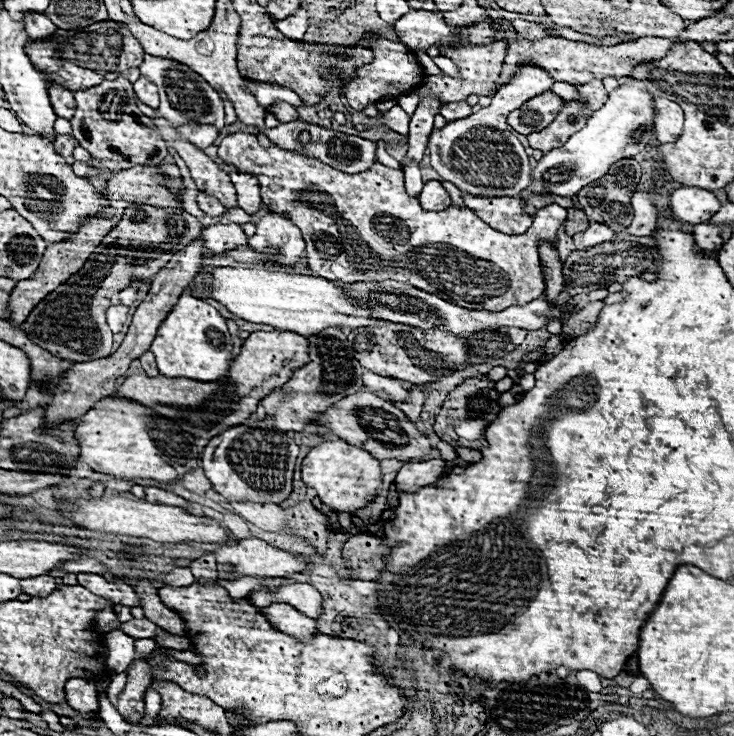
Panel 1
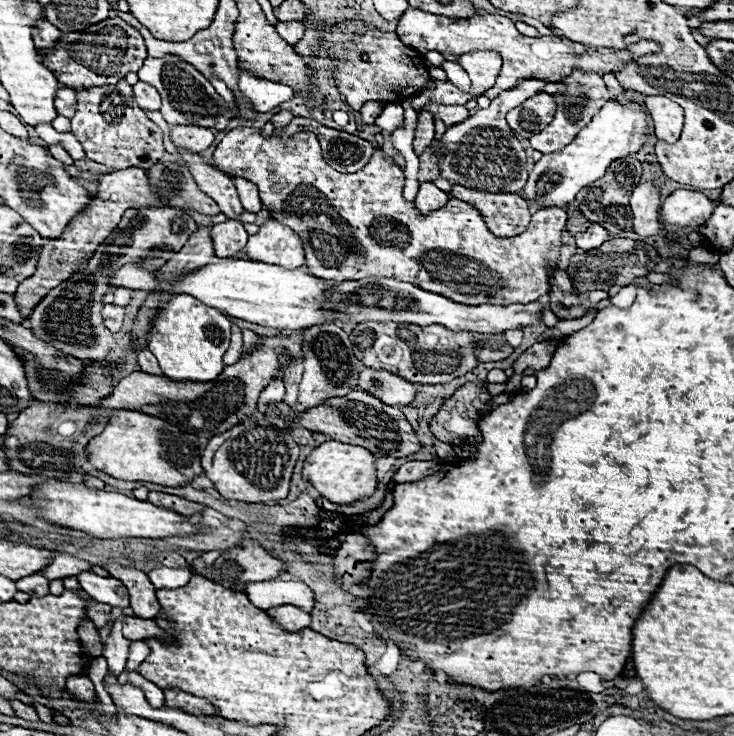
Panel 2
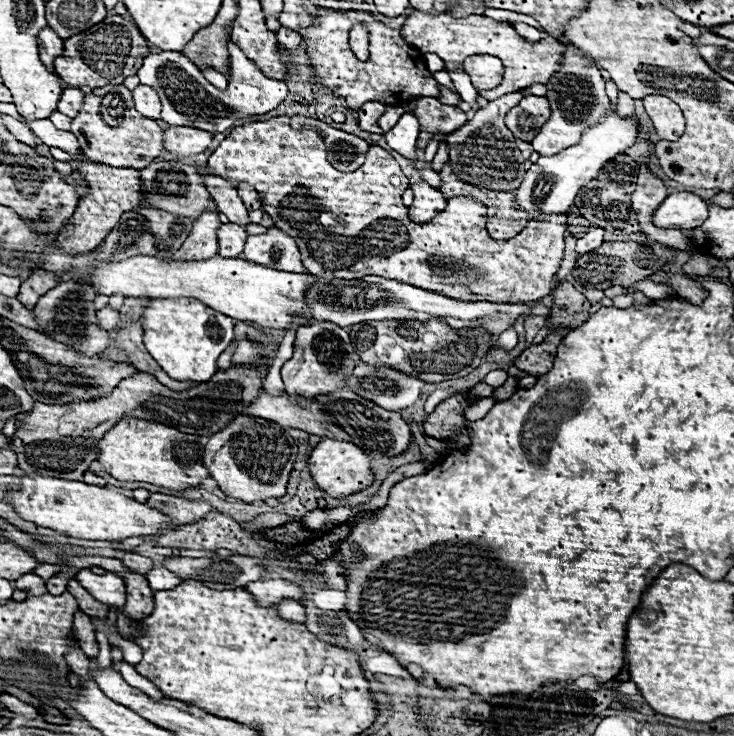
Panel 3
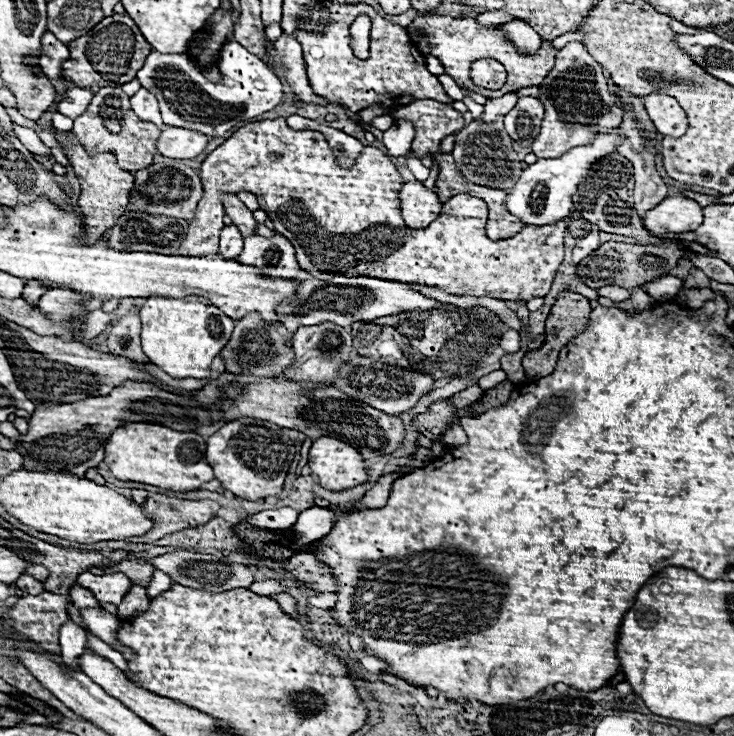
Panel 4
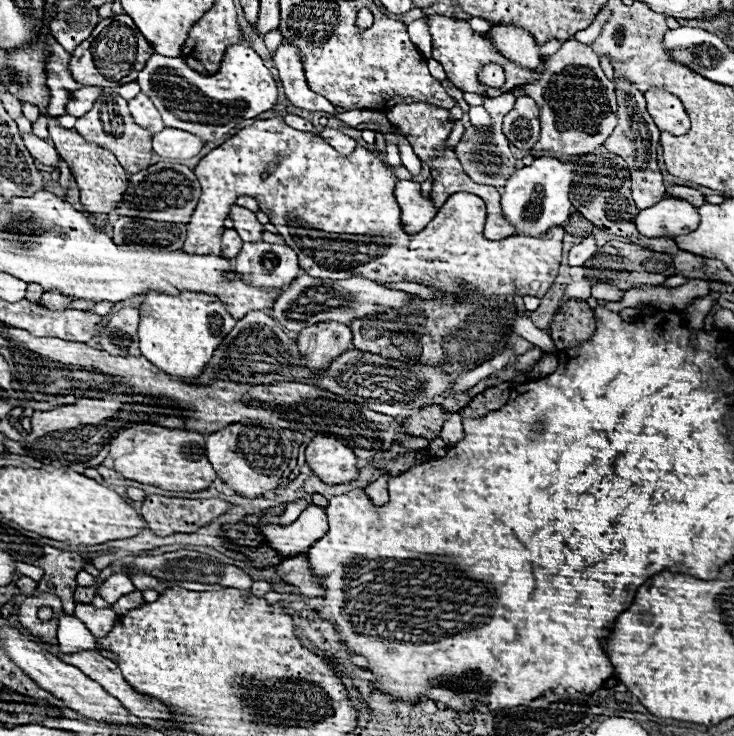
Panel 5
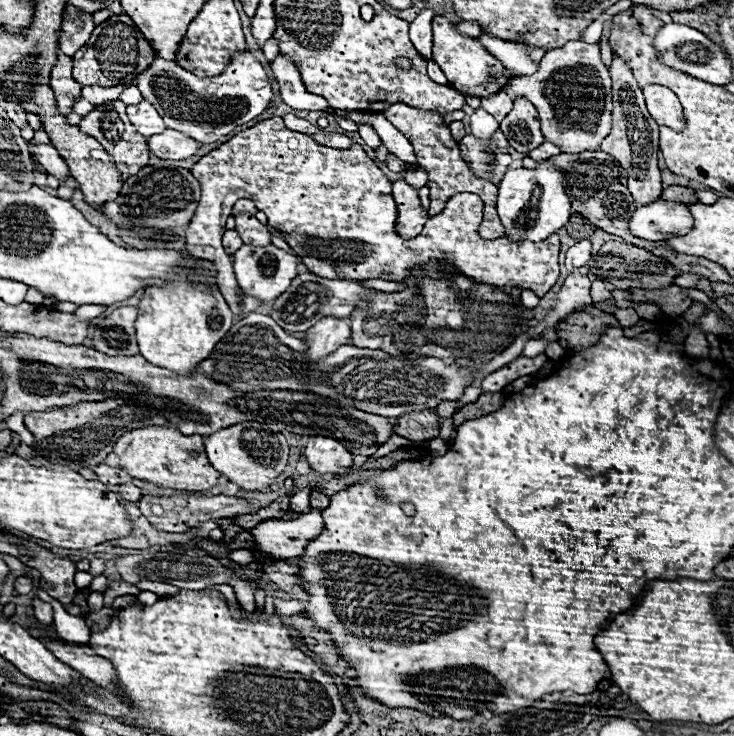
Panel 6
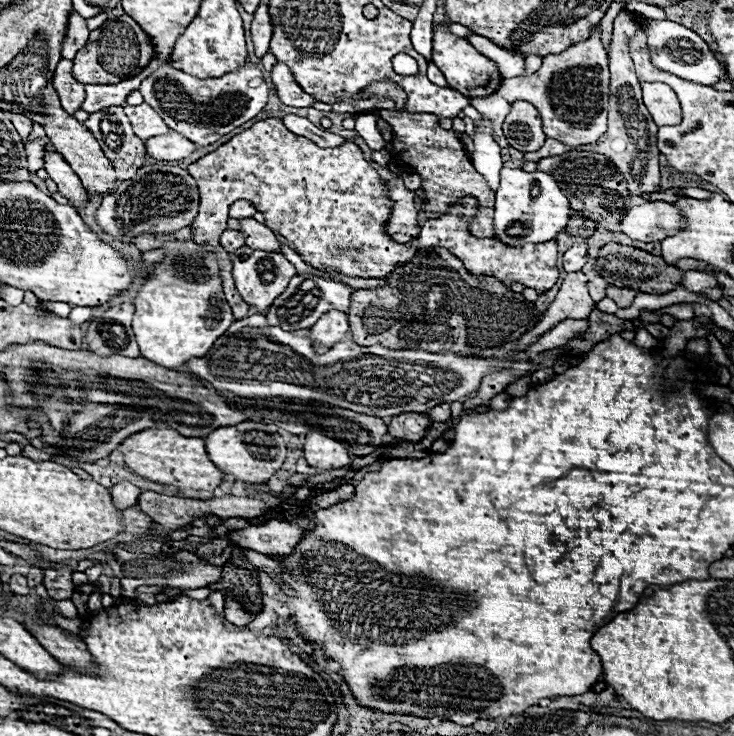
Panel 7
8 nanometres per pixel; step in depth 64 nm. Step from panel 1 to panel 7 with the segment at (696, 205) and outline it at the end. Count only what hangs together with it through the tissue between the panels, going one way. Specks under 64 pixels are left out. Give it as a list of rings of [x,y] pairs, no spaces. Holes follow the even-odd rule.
[[[646,202],[642,206],[634,206],[622,218],[620,230],[632,240],[656,242],[664,240],[666,232],[684,230],[684,218],[680,218],[676,204]]]

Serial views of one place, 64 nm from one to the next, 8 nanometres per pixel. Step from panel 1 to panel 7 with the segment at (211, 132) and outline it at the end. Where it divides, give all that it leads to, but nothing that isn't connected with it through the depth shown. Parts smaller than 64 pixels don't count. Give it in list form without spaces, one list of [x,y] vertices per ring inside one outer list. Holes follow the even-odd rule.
[[[172,130],[168,134],[148,138],[146,150],[148,150],[148,156],[156,160],[184,160],[196,150],[196,144]]]

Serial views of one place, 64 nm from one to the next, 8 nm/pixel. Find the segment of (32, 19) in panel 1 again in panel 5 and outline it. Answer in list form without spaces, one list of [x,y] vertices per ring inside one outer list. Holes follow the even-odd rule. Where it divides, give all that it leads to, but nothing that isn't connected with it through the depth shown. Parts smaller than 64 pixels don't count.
[[[48,36],[48,48],[50,48],[50,56],[46,62],[46,76],[48,76],[48,88],[50,88],[50,104],[48,104],[48,112],[32,124],[32,132],[36,132],[40,138],[46,138],[48,120],[52,116],[62,116],[72,90],[80,88],[80,84],[74,82],[68,70],[70,54],[52,36]]]

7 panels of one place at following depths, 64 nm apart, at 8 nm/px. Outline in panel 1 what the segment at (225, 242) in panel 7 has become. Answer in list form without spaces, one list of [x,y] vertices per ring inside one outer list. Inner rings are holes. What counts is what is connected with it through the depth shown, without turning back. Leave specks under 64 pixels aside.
[[[214,224],[202,230],[202,242],[212,252],[220,254],[226,250],[234,250],[238,246],[244,246],[248,242],[246,234],[242,232],[240,224]]]

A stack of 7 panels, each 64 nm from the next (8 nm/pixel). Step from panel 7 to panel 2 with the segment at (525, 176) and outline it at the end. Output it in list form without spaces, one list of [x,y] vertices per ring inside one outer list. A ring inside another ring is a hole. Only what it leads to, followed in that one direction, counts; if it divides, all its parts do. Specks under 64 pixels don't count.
[[[632,90],[624,92],[628,104],[620,104],[618,98],[610,98],[602,110],[592,118],[584,130],[560,152],[544,154],[532,168],[528,182],[524,186],[524,196],[530,200],[530,208],[564,208],[564,204],[572,202],[574,196],[584,188],[604,176],[606,168],[620,158],[632,156],[642,150],[648,140],[648,114],[644,110],[644,96]]]

